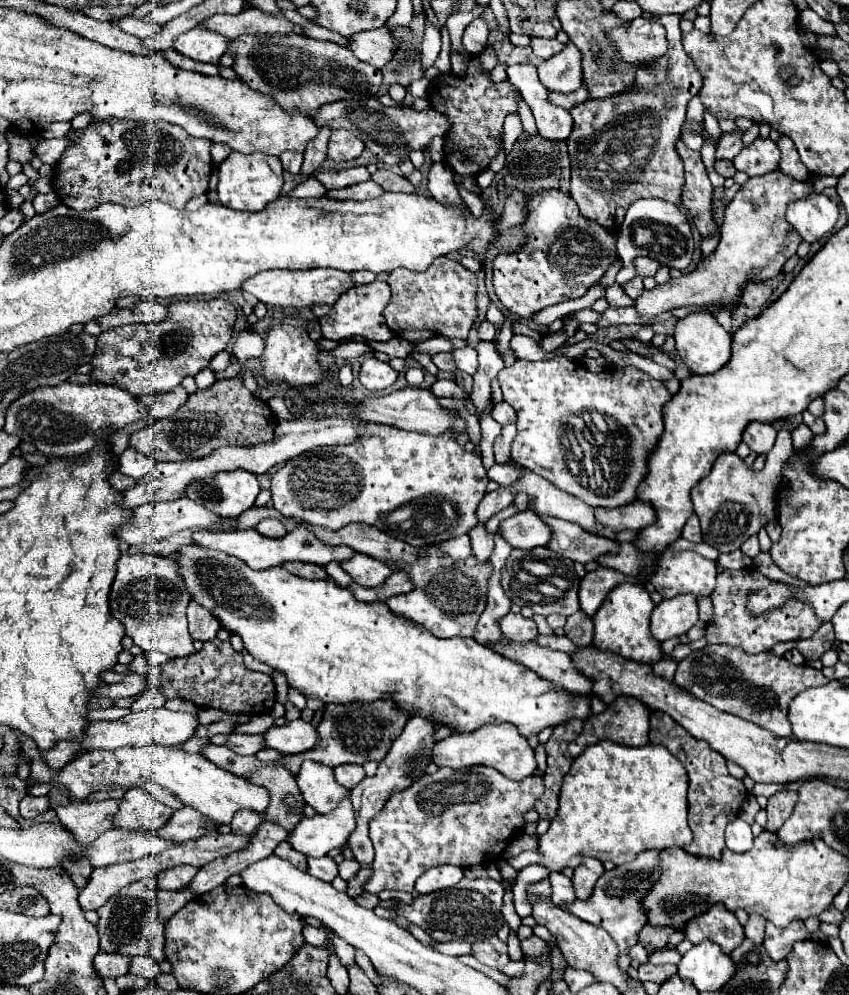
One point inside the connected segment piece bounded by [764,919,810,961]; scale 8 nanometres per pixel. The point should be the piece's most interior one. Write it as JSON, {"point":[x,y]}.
{"point":[778,942]}

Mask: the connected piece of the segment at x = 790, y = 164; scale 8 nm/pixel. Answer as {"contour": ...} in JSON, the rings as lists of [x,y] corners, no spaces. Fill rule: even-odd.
{"contour":[[[780,137],[778,147],[780,147],[780,151],[782,151],[780,171],[782,171],[784,175],[790,175],[790,177],[798,179],[798,181],[806,181],[810,173],[808,173],[806,165],[802,165],[802,161],[800,161],[800,157],[798,157],[798,151],[794,149],[792,141],[790,141],[788,137]]]}

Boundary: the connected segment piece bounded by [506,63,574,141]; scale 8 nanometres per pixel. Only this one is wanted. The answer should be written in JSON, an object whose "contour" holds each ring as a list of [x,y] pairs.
{"contour":[[[508,65],[506,67],[508,81],[522,93],[524,101],[534,113],[538,133],[544,139],[568,139],[572,131],[572,117],[570,111],[564,107],[554,105],[548,99],[548,89],[540,85],[536,67],[534,65]]]}

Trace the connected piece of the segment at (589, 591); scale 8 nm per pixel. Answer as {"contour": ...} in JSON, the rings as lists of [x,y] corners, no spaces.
{"contour":[[[598,567],[596,571],[590,571],[584,575],[582,583],[580,583],[580,609],[586,615],[594,615],[598,611],[598,607],[602,605],[604,597],[608,595],[610,589],[614,589],[618,583],[624,581],[632,581],[632,583],[644,583],[640,579],[632,579],[632,577],[624,577],[622,573],[614,571],[614,569],[606,569],[606,567]]]}

